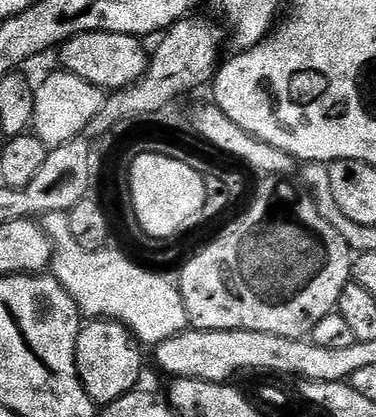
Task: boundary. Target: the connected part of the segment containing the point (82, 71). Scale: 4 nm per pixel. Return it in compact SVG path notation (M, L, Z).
M86 32L74 36L59 47L60 62L67 73L78 76L99 90L113 92L125 90L137 83L149 67L150 54L144 51L145 43L129 34L111 34L110 32Z

